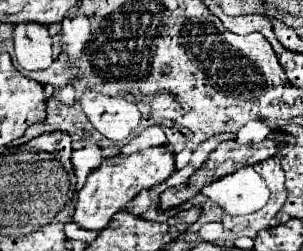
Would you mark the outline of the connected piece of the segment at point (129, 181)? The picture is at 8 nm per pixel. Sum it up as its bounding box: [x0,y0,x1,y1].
[73,146,175,230]

